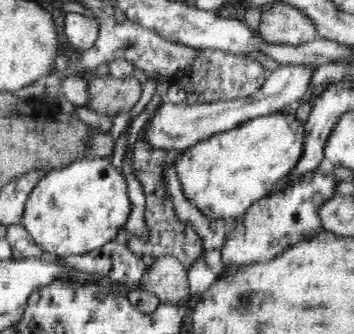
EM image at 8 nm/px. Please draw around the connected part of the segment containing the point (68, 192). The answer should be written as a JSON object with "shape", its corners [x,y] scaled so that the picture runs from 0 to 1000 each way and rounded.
{"shape":[[[232,473],[172,503],[141,509],[107,542],[71,605],[59,668],[127,760],[232,763],[328,713],[336,686],[350,680],[367,632],[359,539],[325,506],[314,479]]]}

